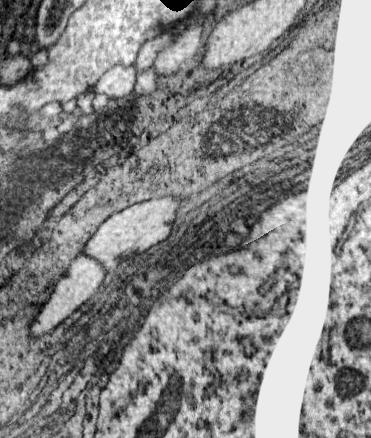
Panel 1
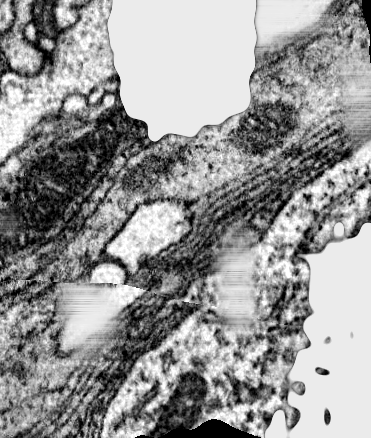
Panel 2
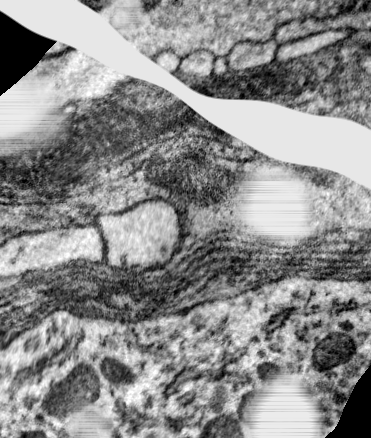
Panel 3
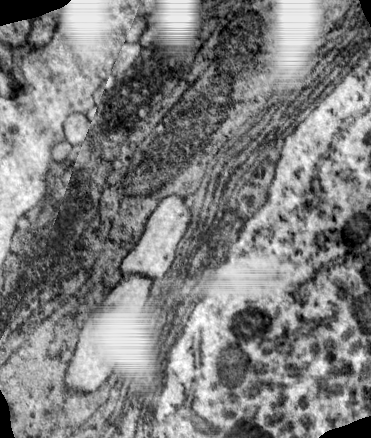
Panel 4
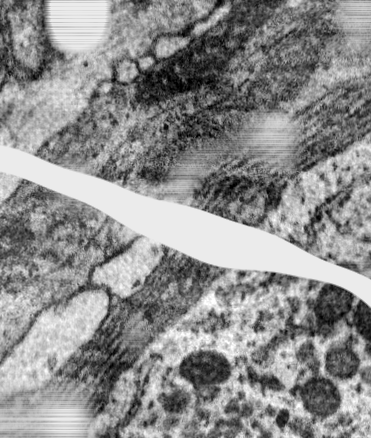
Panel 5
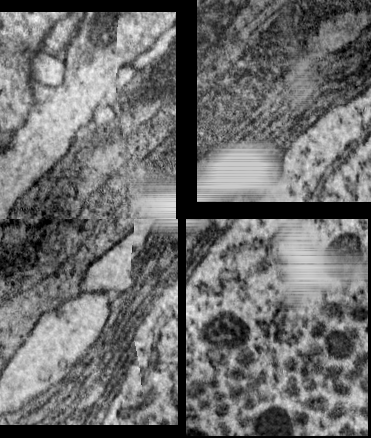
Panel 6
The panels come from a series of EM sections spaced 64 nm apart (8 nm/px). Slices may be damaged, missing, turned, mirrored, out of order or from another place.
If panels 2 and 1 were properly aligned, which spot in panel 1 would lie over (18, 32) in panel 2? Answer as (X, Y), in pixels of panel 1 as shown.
(6, 40)

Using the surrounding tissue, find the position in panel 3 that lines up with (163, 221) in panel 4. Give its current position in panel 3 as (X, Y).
(146, 226)

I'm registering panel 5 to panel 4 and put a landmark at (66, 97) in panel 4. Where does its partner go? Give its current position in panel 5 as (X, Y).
(121, 38)

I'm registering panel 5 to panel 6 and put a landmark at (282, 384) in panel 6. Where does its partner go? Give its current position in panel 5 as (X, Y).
(262, 423)

